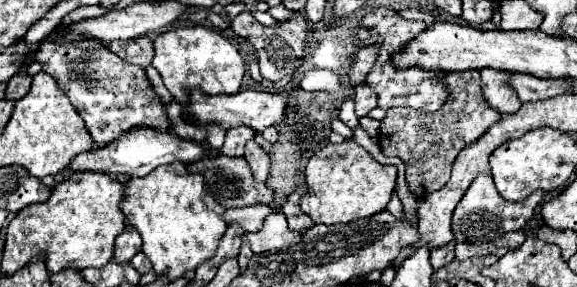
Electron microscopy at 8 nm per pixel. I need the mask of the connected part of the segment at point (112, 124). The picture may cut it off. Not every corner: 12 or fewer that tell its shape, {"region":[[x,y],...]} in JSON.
{"region":[[103,42],[35,52],[105,146],[131,126],[171,130],[141,66]]}

